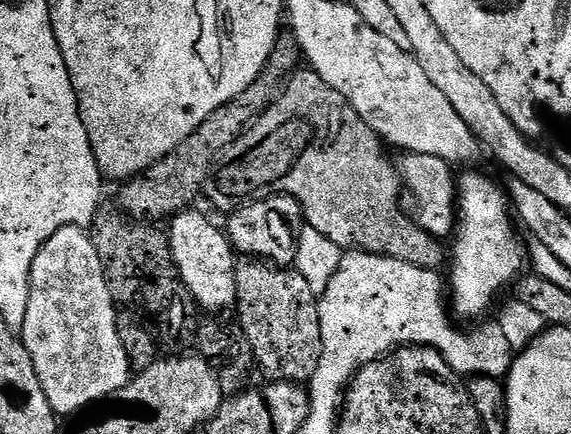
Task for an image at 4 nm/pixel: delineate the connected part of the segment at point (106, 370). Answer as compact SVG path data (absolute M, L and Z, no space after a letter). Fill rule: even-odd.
M84 229L57 230L57 234L53 234L53 238L45 242L45 246L41 246L37 258L33 258L29 310L25 310L21 339L29 350L29 358L33 358L33 370L37 370L37 378L41 378L41 390L45 390L49 406L60 417L67 416L86 404L98 405L105 397L121 390L121 386L125 386L131 379L133 369L125 346L121 346L117 305L109 294L101 258L97 258L97 250Z

